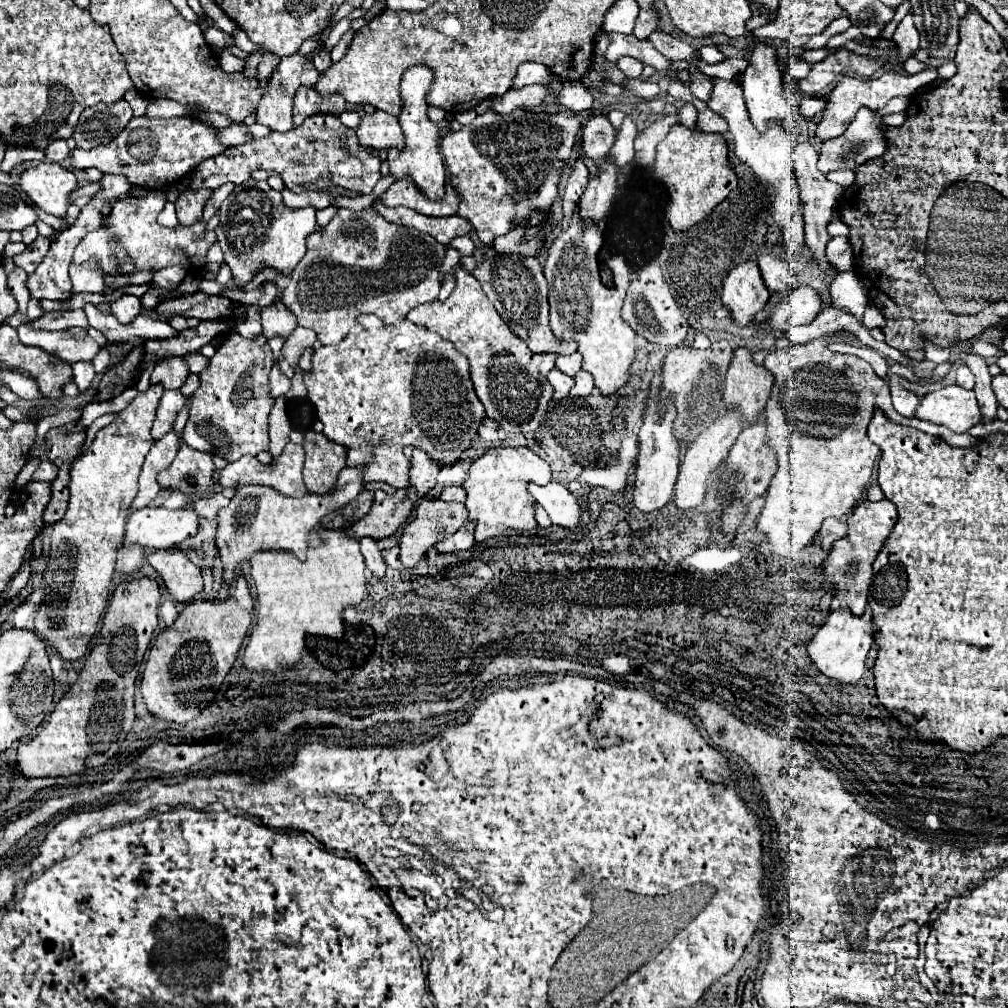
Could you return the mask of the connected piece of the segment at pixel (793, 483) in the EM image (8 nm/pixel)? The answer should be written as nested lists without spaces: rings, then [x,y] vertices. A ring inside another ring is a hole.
[[[819,337],[819,339],[815,339],[815,341],[811,341],[809,345],[801,345],[801,347],[785,347],[785,349],[781,349],[781,351],[775,351],[775,353],[767,353],[765,355],[765,365],[763,365],[767,371],[771,371],[771,375],[773,375],[773,379],[775,379],[775,383],[773,383],[773,393],[771,393],[771,397],[769,397],[769,405],[765,407],[765,419],[767,419],[767,447],[777,455],[777,463],[779,463],[779,469],[777,469],[777,473],[773,475],[773,479],[771,479],[771,485],[769,485],[769,489],[767,489],[767,495],[765,495],[765,505],[763,505],[763,509],[761,509],[761,513],[759,513],[759,517],[757,517],[757,531],[761,531],[763,535],[765,535],[765,545],[769,547],[769,551],[775,555],[775,557],[779,557],[779,559],[789,559],[793,553],[797,553],[797,551],[801,551],[803,547],[807,547],[811,541],[813,541],[813,537],[815,537],[815,533],[817,533],[817,529],[819,529],[819,525],[827,519],[827,517],[845,517],[845,515],[849,515],[851,511],[853,511],[853,507],[857,505],[857,501],[863,497],[863,491],[865,491],[865,487],[867,487],[867,483],[869,483],[869,479],[871,479],[871,471],[873,471],[873,465],[875,465],[875,459],[879,457],[879,447],[875,445],[875,443],[871,443],[869,441],[869,437],[867,437],[867,425],[869,425],[869,421],[873,419],[873,413],[879,409],[879,411],[883,411],[885,413],[885,417],[887,419],[891,419],[891,421],[895,421],[895,423],[901,423],[901,425],[913,425],[913,427],[917,427],[919,429],[919,425],[923,425],[921,427],[921,431],[925,431],[925,433],[929,433],[929,435],[933,435],[933,437],[939,437],[939,439],[943,439],[945,443],[949,443],[949,445],[953,445],[953,447],[977,447],[977,443],[979,443],[979,439],[983,439],[983,437],[973,437],[973,435],[969,435],[969,433],[963,433],[963,435],[957,435],[957,433],[953,433],[953,431],[949,431],[949,429],[945,429],[945,427],[941,427],[941,425],[933,425],[933,423],[927,423],[927,421],[919,421],[919,419],[907,419],[907,417],[903,417],[903,415],[899,415],[895,409],[893,409],[893,405],[891,405],[891,399],[889,399],[889,387],[883,383],[883,379],[879,379],[875,373],[873,373],[873,369],[871,369],[871,365],[867,363],[867,361],[863,361],[863,359],[859,359],[859,357],[853,357],[853,355],[843,355],[843,353],[833,353],[833,351],[829,351],[829,341],[825,339],[825,337]],[[857,369],[871,369],[871,383],[867,383],[867,373],[863,373],[863,371],[857,371]]]

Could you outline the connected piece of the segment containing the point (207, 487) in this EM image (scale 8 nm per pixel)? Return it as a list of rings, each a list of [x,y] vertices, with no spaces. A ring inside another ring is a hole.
[[[183,443],[173,465],[165,469],[165,473],[161,473],[159,485],[163,489],[181,491],[189,497],[203,497],[211,493],[215,485],[213,473],[213,457],[203,451],[195,451]]]

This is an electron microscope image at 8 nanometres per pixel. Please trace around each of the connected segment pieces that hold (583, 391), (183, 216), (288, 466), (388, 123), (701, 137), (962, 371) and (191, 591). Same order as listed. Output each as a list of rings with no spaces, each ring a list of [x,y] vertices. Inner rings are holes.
[[[579,371],[575,375],[575,387],[571,389],[571,397],[589,397],[593,391],[593,377],[589,377],[585,371]]]
[[[199,189],[199,191],[181,193],[177,203],[175,203],[179,223],[183,227],[189,227],[189,225],[195,225],[197,221],[201,221],[203,207],[205,207],[209,197],[211,197],[211,189]]]
[[[295,443],[285,445],[281,455],[277,457],[277,461],[271,465],[263,465],[257,461],[257,457],[245,455],[239,461],[229,463],[225,469],[219,471],[219,485],[223,489],[237,489],[243,485],[267,485],[279,493],[285,493],[287,497],[303,497],[307,493],[307,487],[305,487],[303,475],[301,475],[303,461],[305,461],[305,451],[301,445],[295,445]]]
[[[375,111],[371,115],[363,115],[361,125],[357,129],[357,137],[361,147],[371,147],[371,149],[403,149],[405,147],[405,137],[403,131],[397,123],[395,115]]]
[[[675,125],[657,145],[653,175],[671,193],[667,221],[675,233],[685,233],[699,225],[737,187],[737,175],[727,167],[727,145],[723,135],[711,135],[699,129],[691,131],[683,125]]]
[[[965,365],[957,367],[957,385],[961,385],[963,389],[973,389],[975,387],[975,377]]]
[[[153,551],[147,563],[159,573],[177,603],[189,603],[203,591],[203,575],[183,551]]]

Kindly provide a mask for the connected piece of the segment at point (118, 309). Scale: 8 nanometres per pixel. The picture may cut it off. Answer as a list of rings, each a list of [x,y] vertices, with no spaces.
[[[123,295],[123,297],[119,297],[119,301],[115,301],[111,305],[111,313],[119,319],[119,323],[127,325],[141,313],[141,301],[139,301],[139,297]]]

